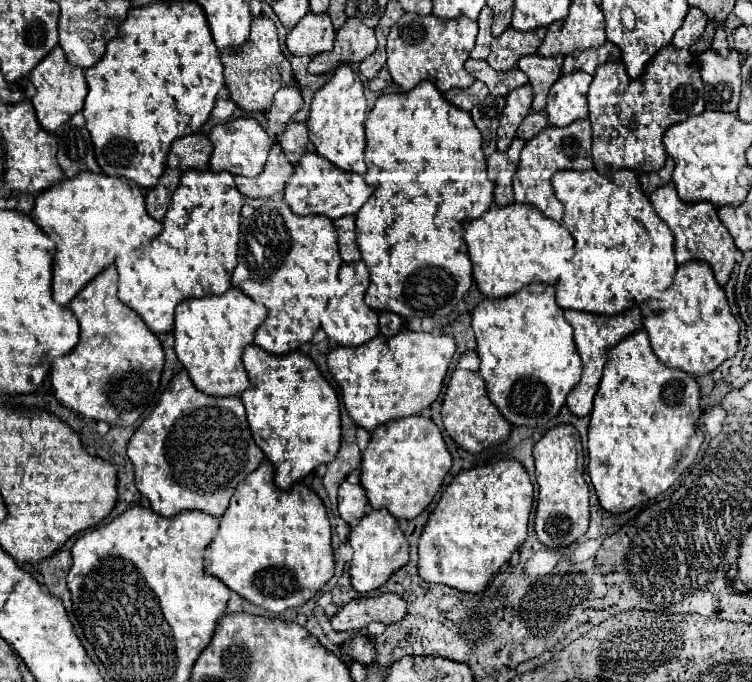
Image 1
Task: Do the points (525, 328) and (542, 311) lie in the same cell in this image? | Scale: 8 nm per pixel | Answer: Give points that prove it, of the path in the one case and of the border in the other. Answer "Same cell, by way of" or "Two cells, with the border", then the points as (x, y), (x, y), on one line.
Same cell, by way of (531, 319)

